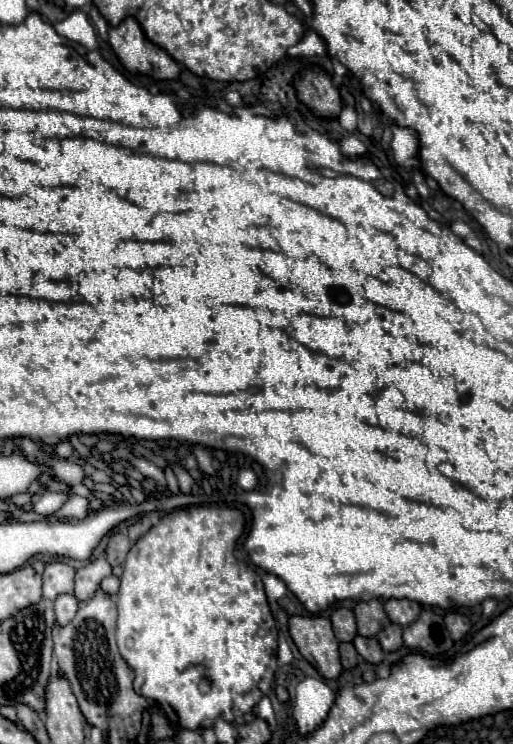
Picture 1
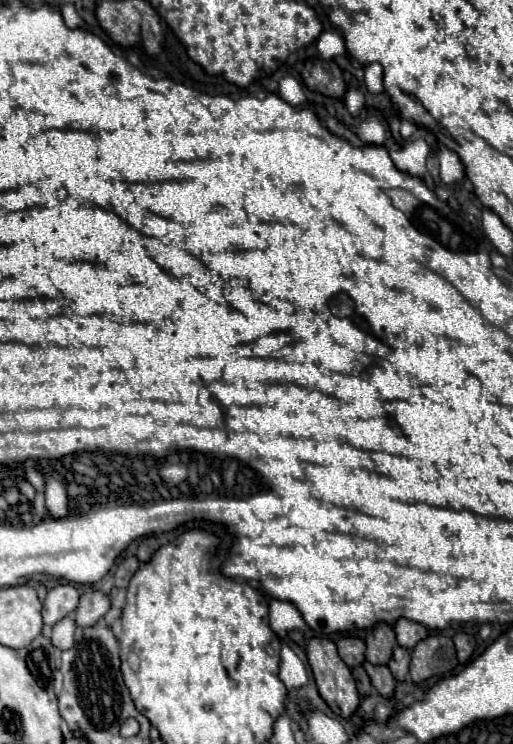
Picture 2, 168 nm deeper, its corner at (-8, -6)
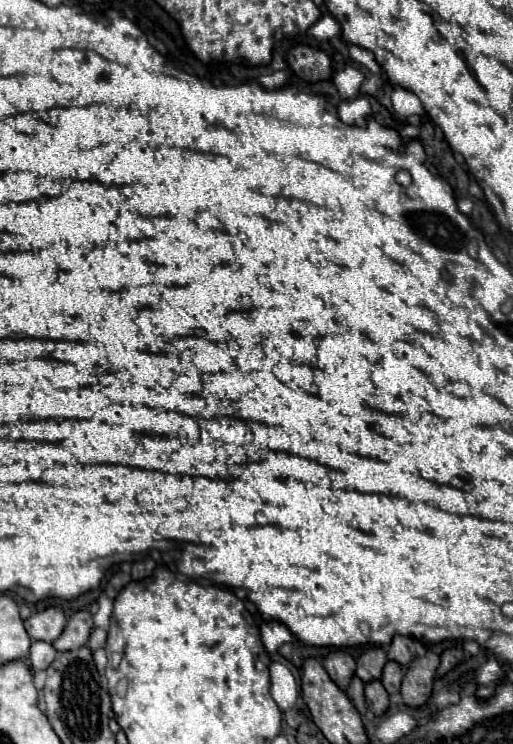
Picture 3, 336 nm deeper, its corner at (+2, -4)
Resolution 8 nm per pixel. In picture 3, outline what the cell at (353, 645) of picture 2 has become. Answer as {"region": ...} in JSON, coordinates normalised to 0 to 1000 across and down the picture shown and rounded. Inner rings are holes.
{"region":[[[673,875],[641,878],[630,888],[630,897],[641,905],[641,910],[657,918],[661,926],[676,926],[684,910],[692,905],[692,888],[680,878],[673,878]]]}

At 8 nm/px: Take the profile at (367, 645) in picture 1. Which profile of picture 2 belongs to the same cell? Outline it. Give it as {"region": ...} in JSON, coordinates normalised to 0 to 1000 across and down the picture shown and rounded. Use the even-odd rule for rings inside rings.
{"region":[[[715,888],[708,891],[708,897],[712,897],[715,907],[723,910],[727,923],[731,923],[743,934],[762,937],[762,934],[766,934],[766,923],[770,923],[770,910],[762,907],[758,897],[754,897],[754,894],[739,894],[739,897],[731,897],[727,891],[715,891]]]}

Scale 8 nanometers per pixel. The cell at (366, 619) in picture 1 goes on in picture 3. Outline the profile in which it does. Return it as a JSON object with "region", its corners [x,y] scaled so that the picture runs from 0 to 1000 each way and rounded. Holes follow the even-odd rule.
{"region":[[[723,870],[715,872],[700,886],[696,886],[696,902],[692,907],[708,915],[719,918],[727,913],[743,913],[743,899],[754,888],[754,880],[743,870]]]}

